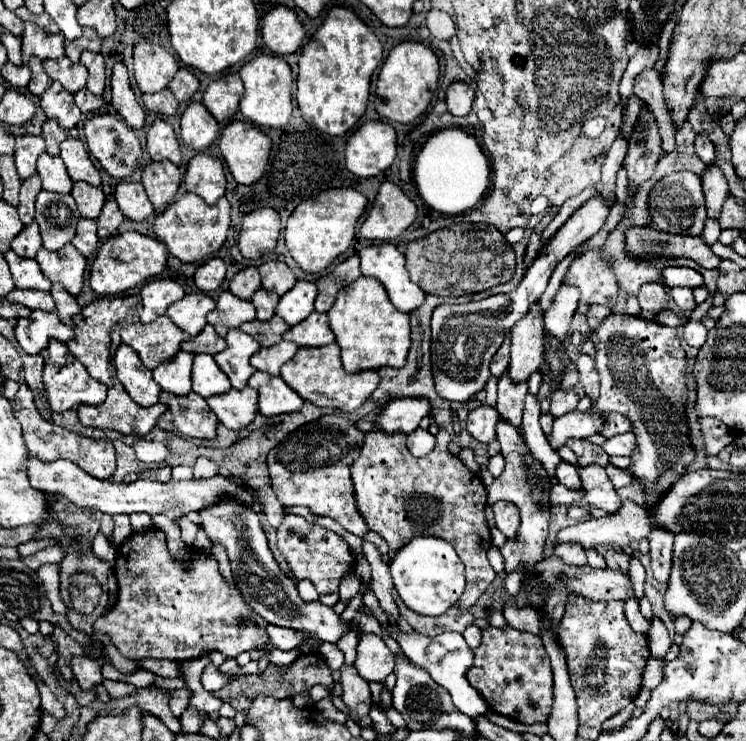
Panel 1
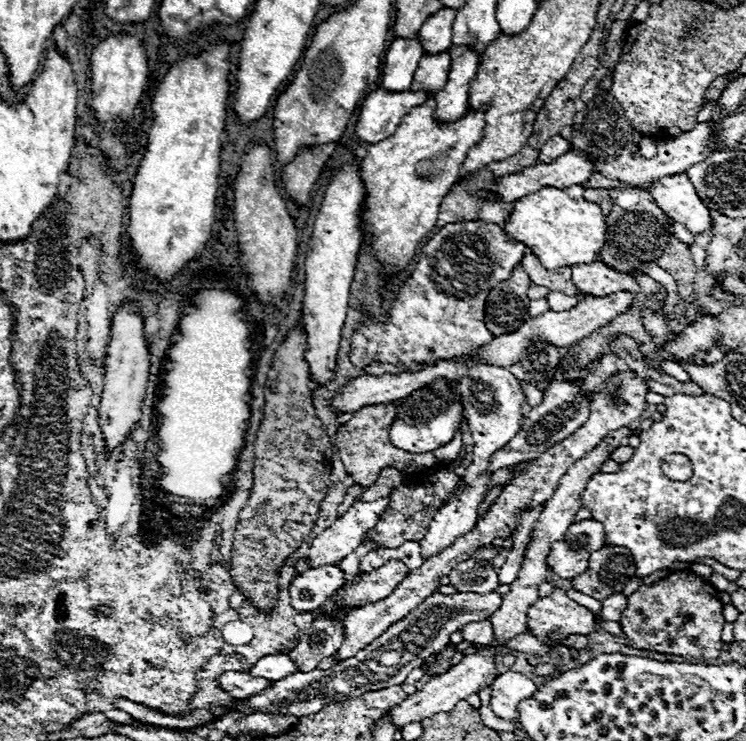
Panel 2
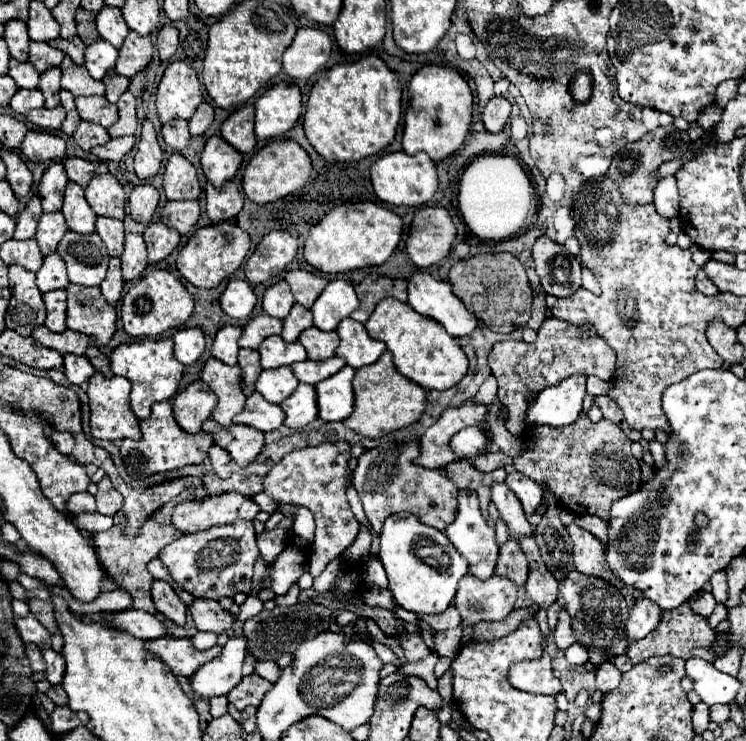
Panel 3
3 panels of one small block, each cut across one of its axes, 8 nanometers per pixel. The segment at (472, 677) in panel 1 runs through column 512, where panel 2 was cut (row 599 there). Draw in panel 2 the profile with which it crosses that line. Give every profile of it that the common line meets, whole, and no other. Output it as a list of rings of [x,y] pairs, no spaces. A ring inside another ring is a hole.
[[[690,570],[674,572],[654,584],[642,584],[628,596],[628,608],[620,618],[622,632],[634,648],[706,660],[720,656],[724,622],[722,602],[718,600],[716,588]]]

